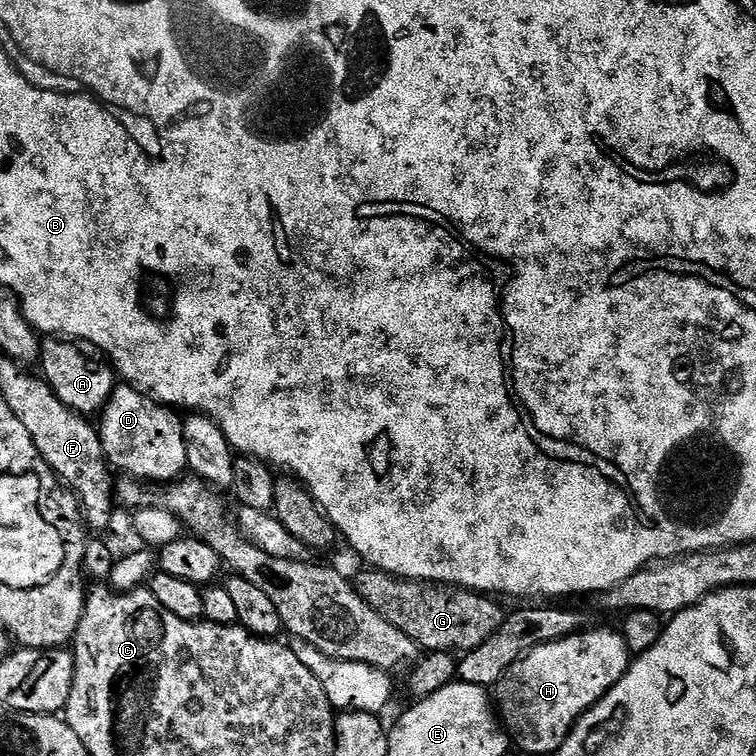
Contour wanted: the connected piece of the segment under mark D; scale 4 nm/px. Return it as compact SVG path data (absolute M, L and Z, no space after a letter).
M117 383L116 389L110 394L103 412L98 416L98 431L102 450L106 454L109 465L113 469L121 468L125 477L141 482L155 482L167 485L169 482L179 480L189 471L186 458L186 438L184 437L184 420L179 411L173 410L159 400L149 398L139 388L130 384Z

